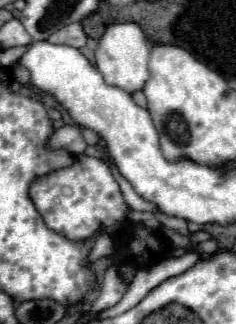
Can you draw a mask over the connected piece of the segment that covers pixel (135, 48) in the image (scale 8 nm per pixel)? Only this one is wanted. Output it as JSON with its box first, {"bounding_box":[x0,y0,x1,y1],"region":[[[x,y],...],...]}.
{"bounding_box":[94,22,150,92],"region":[[[122,22],[122,24],[110,24],[106,26],[102,38],[98,40],[94,58],[96,58],[96,68],[100,70],[104,82],[110,86],[122,88],[126,92],[136,92],[142,90],[142,86],[148,80],[148,56],[150,56],[150,40],[142,32],[142,28],[134,22]]]}

